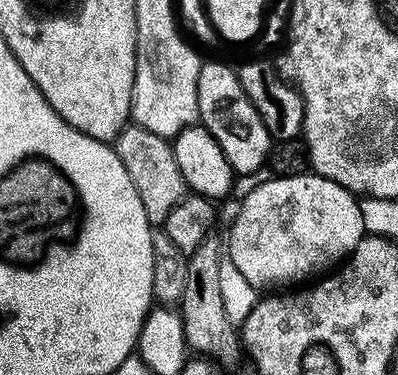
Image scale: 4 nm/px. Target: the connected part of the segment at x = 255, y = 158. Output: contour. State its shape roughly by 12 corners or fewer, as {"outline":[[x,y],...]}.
{"outline":[[201,63],[199,123],[233,173],[270,160],[273,139],[235,67]]}

